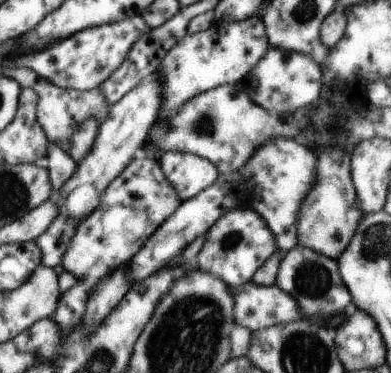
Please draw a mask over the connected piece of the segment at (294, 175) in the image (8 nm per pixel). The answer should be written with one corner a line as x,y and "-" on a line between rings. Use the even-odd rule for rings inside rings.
275,139
255,151
255,157
239,171
251,187
261,187
261,191
249,191
251,207
266,221
267,227
276,237
276,246
283,253
298,243
298,219
303,200
314,188
317,158
315,151
289,139

